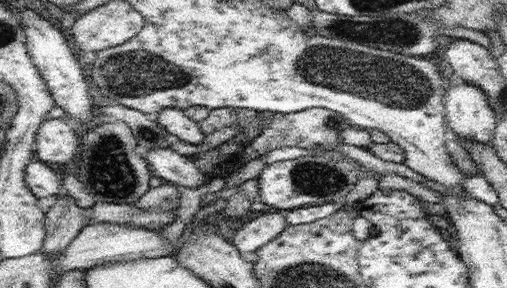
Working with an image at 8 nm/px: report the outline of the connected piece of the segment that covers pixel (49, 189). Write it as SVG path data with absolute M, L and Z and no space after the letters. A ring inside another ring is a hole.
M32 160L27 165L25 180L37 198L55 196L64 191L61 176L41 161Z

